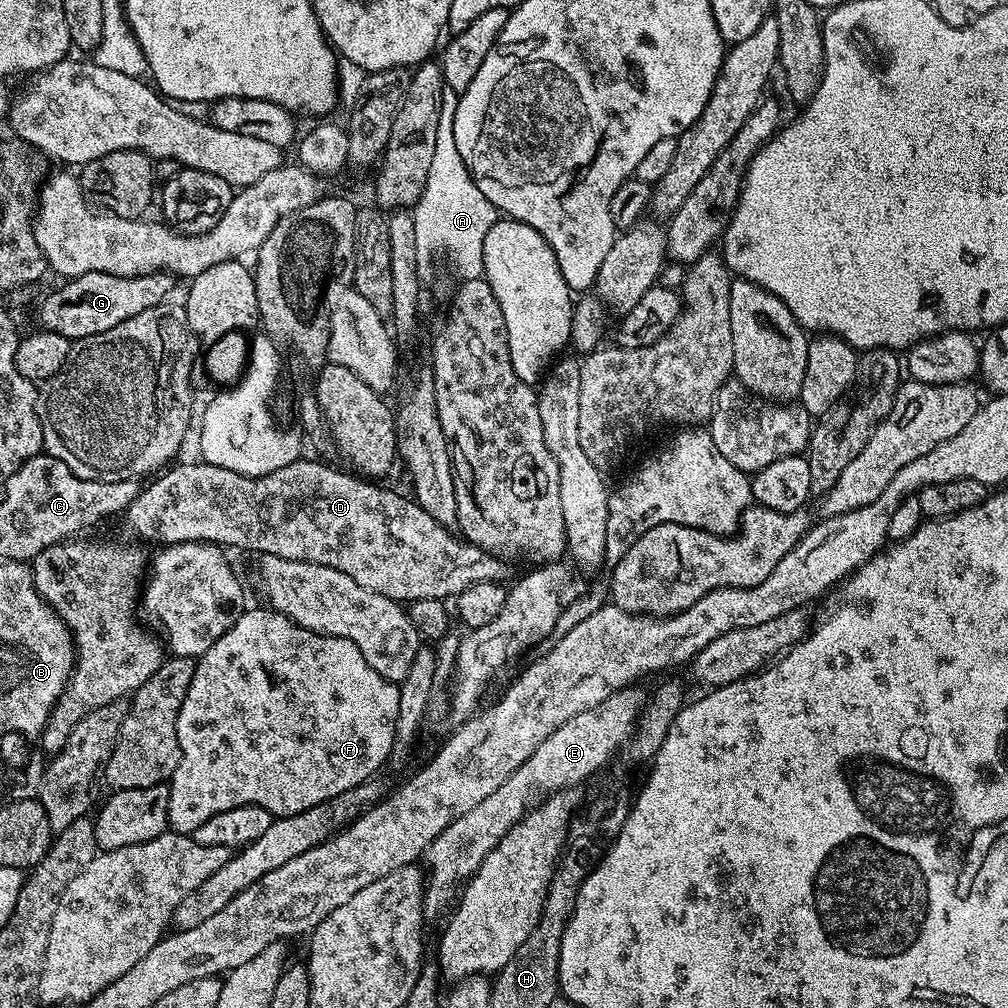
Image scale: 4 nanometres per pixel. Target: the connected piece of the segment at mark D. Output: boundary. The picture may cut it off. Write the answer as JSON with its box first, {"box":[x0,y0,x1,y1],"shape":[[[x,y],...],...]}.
{"box":[126,458,510,602],"shape":[[[307,458],[290,462],[290,466],[282,466],[282,470],[274,470],[265,476],[234,474],[234,470],[222,470],[222,466],[203,462],[180,463],[173,463],[148,482],[153,484],[145,483],[139,498],[128,507],[126,519],[141,536],[141,541],[161,540],[159,543],[167,546],[187,540],[203,540],[228,550],[236,547],[244,552],[305,560],[342,570],[342,574],[350,574],[358,586],[399,602],[418,599],[447,601],[474,586],[474,582],[507,581],[510,566],[507,559],[480,549],[451,528],[444,528],[430,518],[415,499],[407,496],[407,500],[388,488],[378,488],[374,485],[377,483],[369,482],[351,471],[339,472],[328,464],[319,464]]]}

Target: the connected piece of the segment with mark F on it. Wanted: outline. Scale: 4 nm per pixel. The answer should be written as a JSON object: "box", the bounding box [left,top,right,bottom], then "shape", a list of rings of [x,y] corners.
{"box":[168,606,399,834],"shape":[[[261,606],[261,608],[249,607],[240,615],[238,622],[234,622],[234,626],[230,626],[230,630],[226,630],[226,634],[222,634],[222,638],[218,638],[218,642],[214,642],[214,646],[210,646],[210,650],[206,650],[206,654],[202,654],[196,660],[196,669],[194,670],[194,678],[190,682],[190,690],[186,690],[186,698],[182,702],[182,710],[178,710],[178,746],[180,747],[180,761],[178,762],[178,770],[174,770],[172,779],[168,784],[168,789],[170,790],[170,810],[168,811],[169,829],[173,832],[191,834],[194,830],[198,830],[198,826],[202,826],[202,822],[207,822],[208,819],[214,818],[214,814],[222,814],[222,810],[234,810],[234,806],[250,806],[251,804],[270,810],[270,814],[274,818],[302,814],[306,810],[310,810],[314,806],[318,806],[322,802],[326,802],[330,798],[334,798],[354,786],[365,784],[367,780],[371,780],[377,775],[376,771],[378,771],[384,763],[389,763],[392,755],[392,747],[394,746],[394,738],[396,737],[396,723],[398,722],[399,693],[399,683],[392,683],[384,678],[378,671],[374,670],[374,666],[370,666],[370,662],[366,662],[366,658],[362,658],[362,650],[358,650],[358,646],[354,646],[354,642],[350,642],[346,638],[327,636],[326,634],[320,634],[309,628],[298,626],[290,618],[286,618],[280,612],[275,612],[273,608],[267,606]]]}

